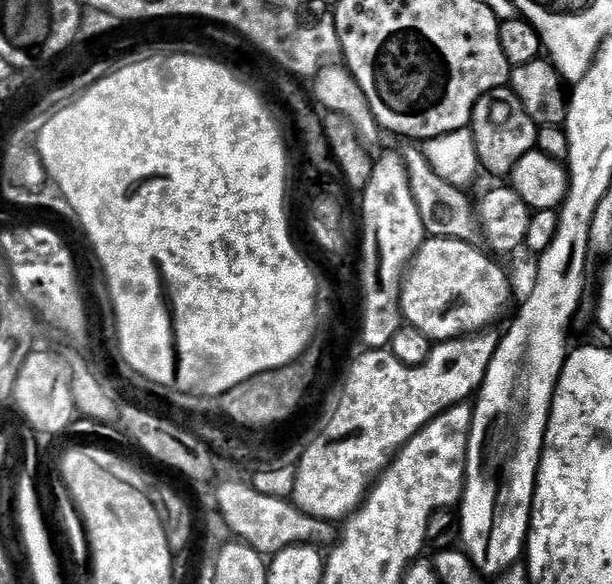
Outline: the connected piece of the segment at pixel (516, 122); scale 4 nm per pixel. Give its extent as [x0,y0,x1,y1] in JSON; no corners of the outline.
[470,87,540,177]

